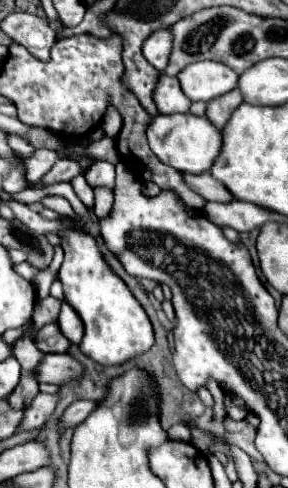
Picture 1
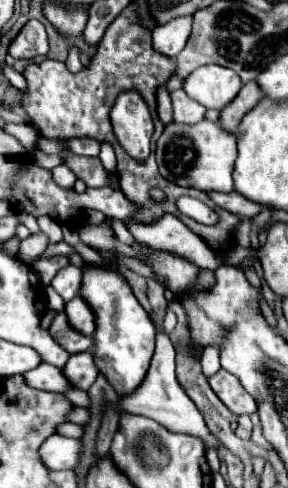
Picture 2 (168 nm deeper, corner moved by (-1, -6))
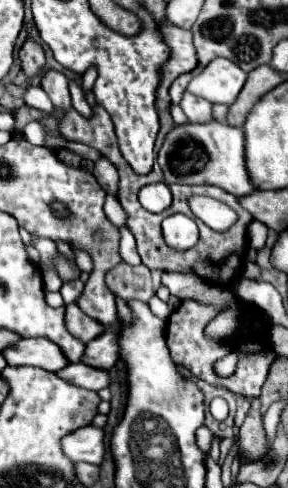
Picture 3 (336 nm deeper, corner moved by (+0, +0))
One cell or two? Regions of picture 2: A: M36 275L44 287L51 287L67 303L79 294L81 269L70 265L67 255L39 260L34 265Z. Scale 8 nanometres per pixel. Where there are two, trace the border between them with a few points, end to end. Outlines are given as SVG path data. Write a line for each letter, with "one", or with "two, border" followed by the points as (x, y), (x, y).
A: two, border (69, 265), (65, 265), (50, 280), (50, 285)

